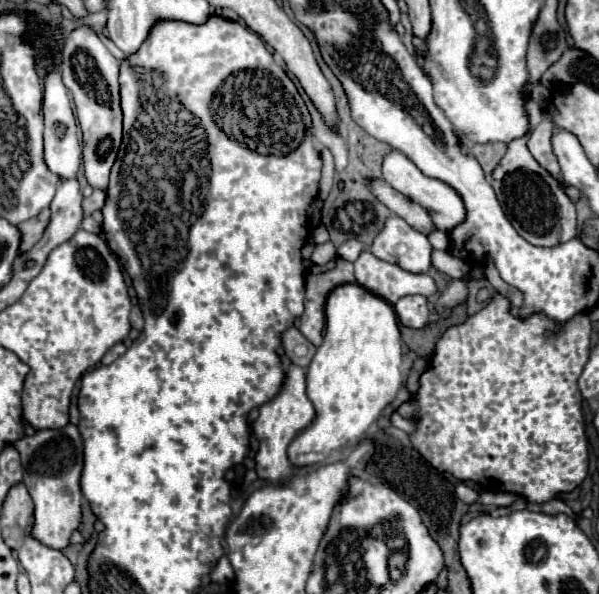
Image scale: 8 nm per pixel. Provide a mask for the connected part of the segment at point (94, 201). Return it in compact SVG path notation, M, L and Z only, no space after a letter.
M93 189L93 195L91 195L91 197L87 197L87 199L83 201L85 215L91 215L93 211L101 209L103 201L105 201L105 193L103 193L103 189Z

